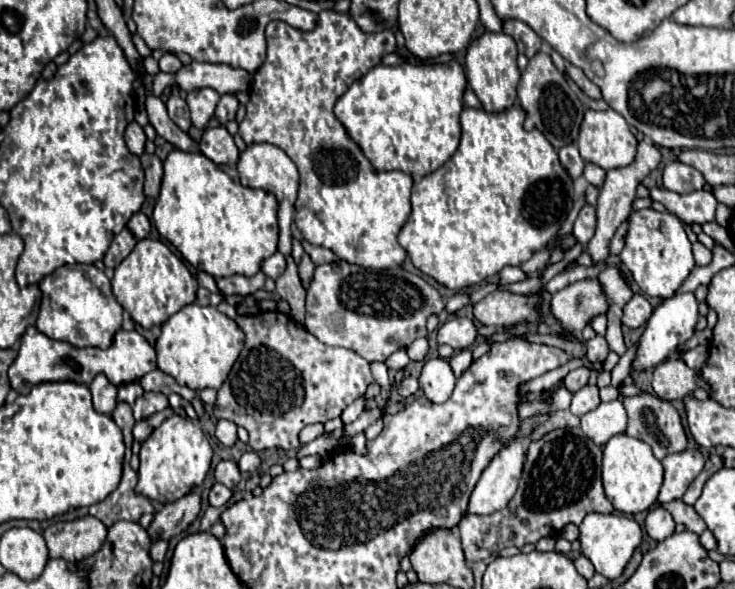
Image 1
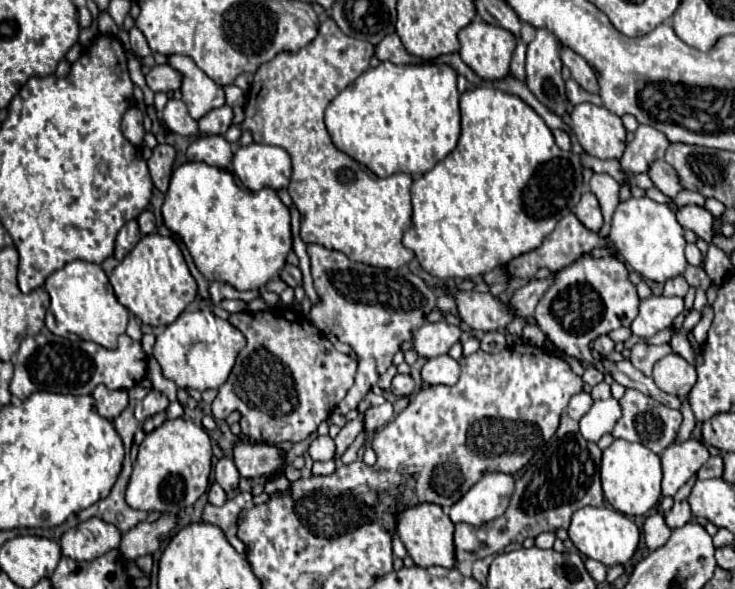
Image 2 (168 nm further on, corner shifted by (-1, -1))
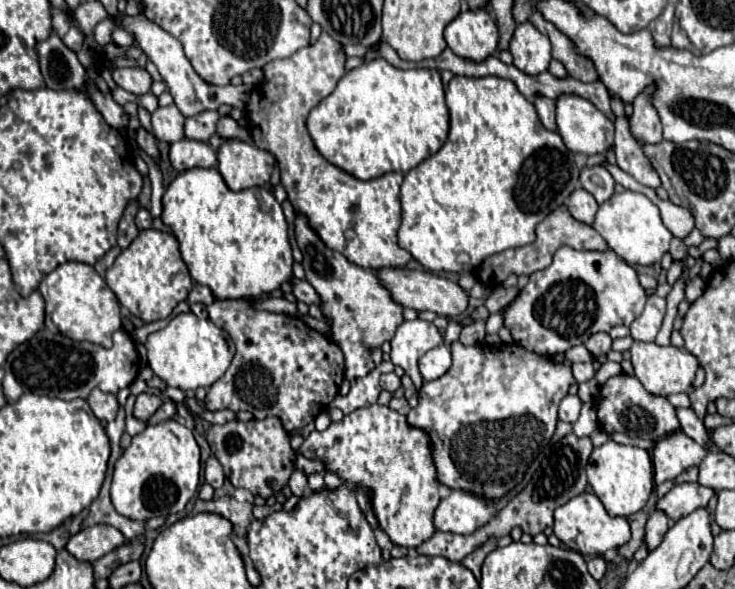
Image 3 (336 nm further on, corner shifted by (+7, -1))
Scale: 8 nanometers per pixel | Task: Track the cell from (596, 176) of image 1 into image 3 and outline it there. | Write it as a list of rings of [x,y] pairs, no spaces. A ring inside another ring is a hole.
[[[593,166],[593,168],[583,168],[581,170],[581,184],[583,188],[593,194],[593,198],[603,204],[613,196],[615,180],[613,176],[603,168],[603,166]]]

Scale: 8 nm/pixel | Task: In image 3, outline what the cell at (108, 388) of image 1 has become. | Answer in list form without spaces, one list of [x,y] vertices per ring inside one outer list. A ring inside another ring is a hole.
[[[93,390],[87,398],[93,414],[103,422],[111,422],[115,420],[117,416],[117,410],[119,410],[119,402],[117,402],[117,396],[115,394],[107,394],[107,392],[101,392],[101,390]]]

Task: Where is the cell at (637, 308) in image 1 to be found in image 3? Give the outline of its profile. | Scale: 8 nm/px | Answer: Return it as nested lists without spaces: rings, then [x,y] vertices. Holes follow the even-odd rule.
[[[657,294],[649,296],[645,310],[629,326],[631,338],[641,340],[641,342],[655,342],[655,336],[661,328],[663,316],[665,316],[665,298],[661,298]]]

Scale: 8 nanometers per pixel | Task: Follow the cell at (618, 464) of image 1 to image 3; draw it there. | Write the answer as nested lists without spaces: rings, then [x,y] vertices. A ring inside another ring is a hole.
[[[607,440],[603,446],[593,448],[587,464],[587,476],[595,496],[603,502],[611,516],[627,518],[639,512],[653,492],[653,462],[649,452],[631,444],[619,444],[615,440]]]

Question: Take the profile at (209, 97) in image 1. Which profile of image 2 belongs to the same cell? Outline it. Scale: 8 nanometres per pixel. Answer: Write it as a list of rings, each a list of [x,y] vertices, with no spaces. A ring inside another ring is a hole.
[[[171,54],[167,56],[167,64],[181,72],[181,94],[183,102],[191,114],[191,118],[199,120],[209,110],[219,108],[225,104],[225,92],[221,86],[217,86],[205,72],[197,68],[197,64],[189,56]]]

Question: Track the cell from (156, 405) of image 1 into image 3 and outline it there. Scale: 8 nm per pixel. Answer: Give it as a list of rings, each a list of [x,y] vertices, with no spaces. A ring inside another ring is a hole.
[[[139,394],[137,400],[135,400],[133,416],[145,422],[159,406],[161,406],[161,398],[159,398],[159,396],[153,396],[153,394]]]

